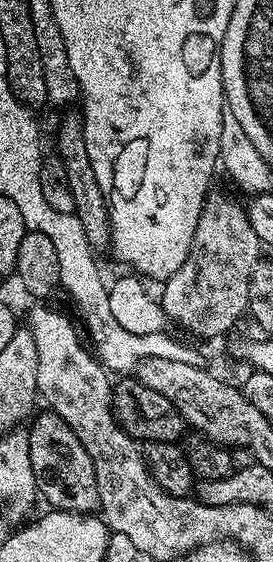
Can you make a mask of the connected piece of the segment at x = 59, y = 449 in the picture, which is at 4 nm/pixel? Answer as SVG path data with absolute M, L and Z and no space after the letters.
M52 410L44 411L38 411L27 428L31 470L35 474L40 499L45 499L49 503L48 507L58 512L96 513L101 503L91 454L83 450L83 442L75 438L75 430L71 430L71 426L67 426L59 414Z

